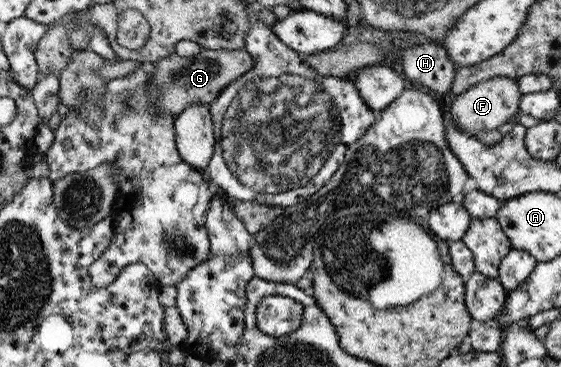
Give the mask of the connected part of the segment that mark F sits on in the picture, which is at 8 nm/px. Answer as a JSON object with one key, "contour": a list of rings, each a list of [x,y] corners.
{"contour":[[[492,77],[458,94],[450,105],[450,113],[452,119],[463,131],[478,133],[479,131],[497,130],[504,123],[508,123],[512,115],[518,113],[521,95],[517,79]]]}

